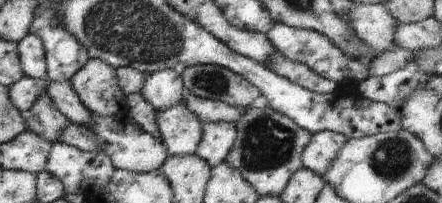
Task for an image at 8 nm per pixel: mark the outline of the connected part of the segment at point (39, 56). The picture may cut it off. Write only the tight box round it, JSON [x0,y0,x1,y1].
[18,34,47,80]

